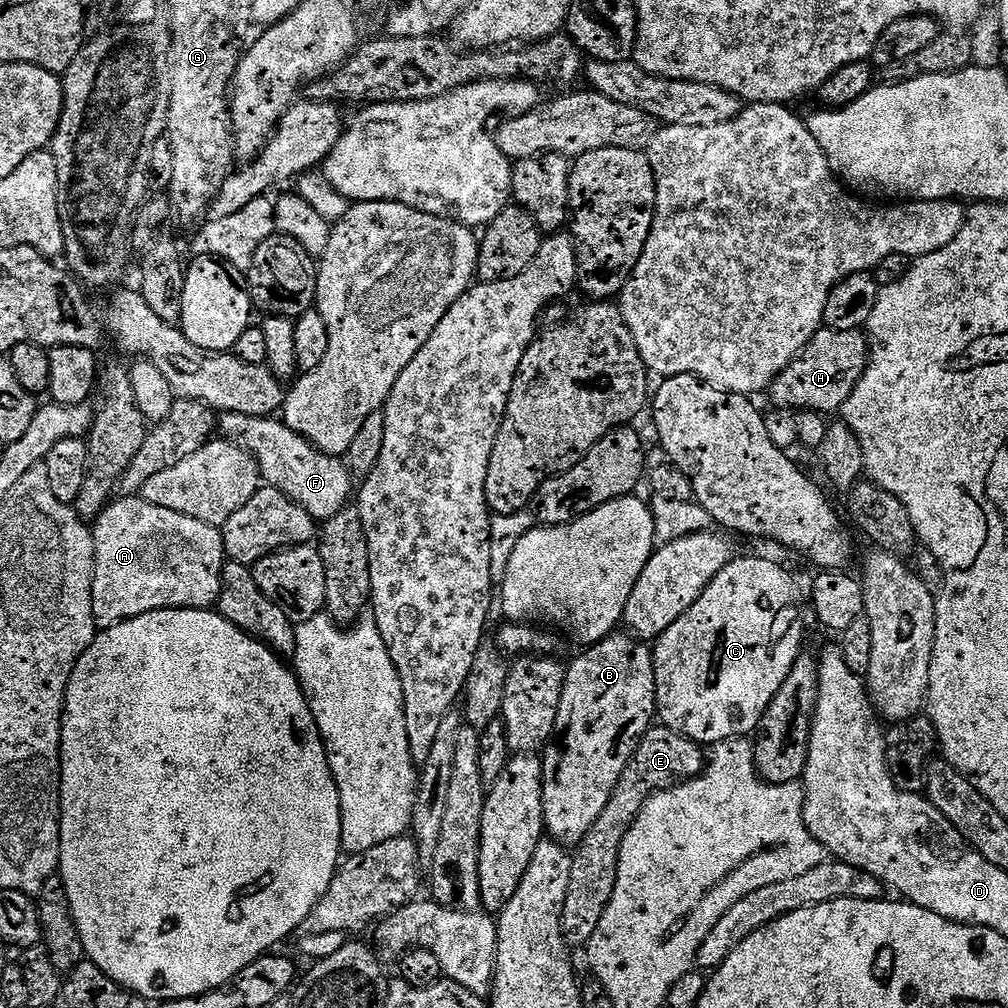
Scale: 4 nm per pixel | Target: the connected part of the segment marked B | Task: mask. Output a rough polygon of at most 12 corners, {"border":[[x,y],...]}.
{"border":[[613,634],[566,668],[544,827],[578,846],[653,727],[653,649]]}

